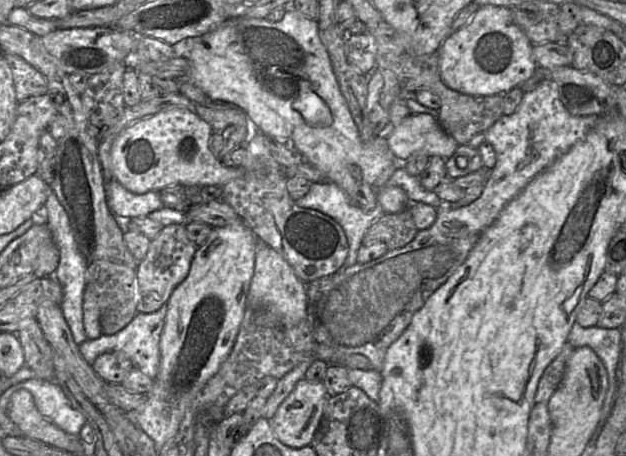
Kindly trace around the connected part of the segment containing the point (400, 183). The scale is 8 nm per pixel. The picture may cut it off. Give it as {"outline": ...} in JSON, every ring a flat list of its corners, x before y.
{"outline":[[540,82,534,89,525,92,514,113,503,114,483,132,486,141,495,149,496,163,489,170,482,194,467,206,445,207,435,191,421,185,420,177,409,174,403,166,399,166,385,185,404,189,410,203,422,202,436,208,436,220,430,228,419,231,406,246,389,250,366,264,357,262,358,251,368,229,385,214,381,205,378,203,372,210,363,210,350,201,336,184,328,181,311,184,307,194,295,204,335,220,346,235,349,249,339,271,306,285,307,319,312,323,318,344,368,358,374,370,348,369,352,386,361,389,378,404,385,354,409,326,414,314,463,264,482,233,494,223,504,207,537,174,604,120,604,116,570,114,560,100,556,83]]}

